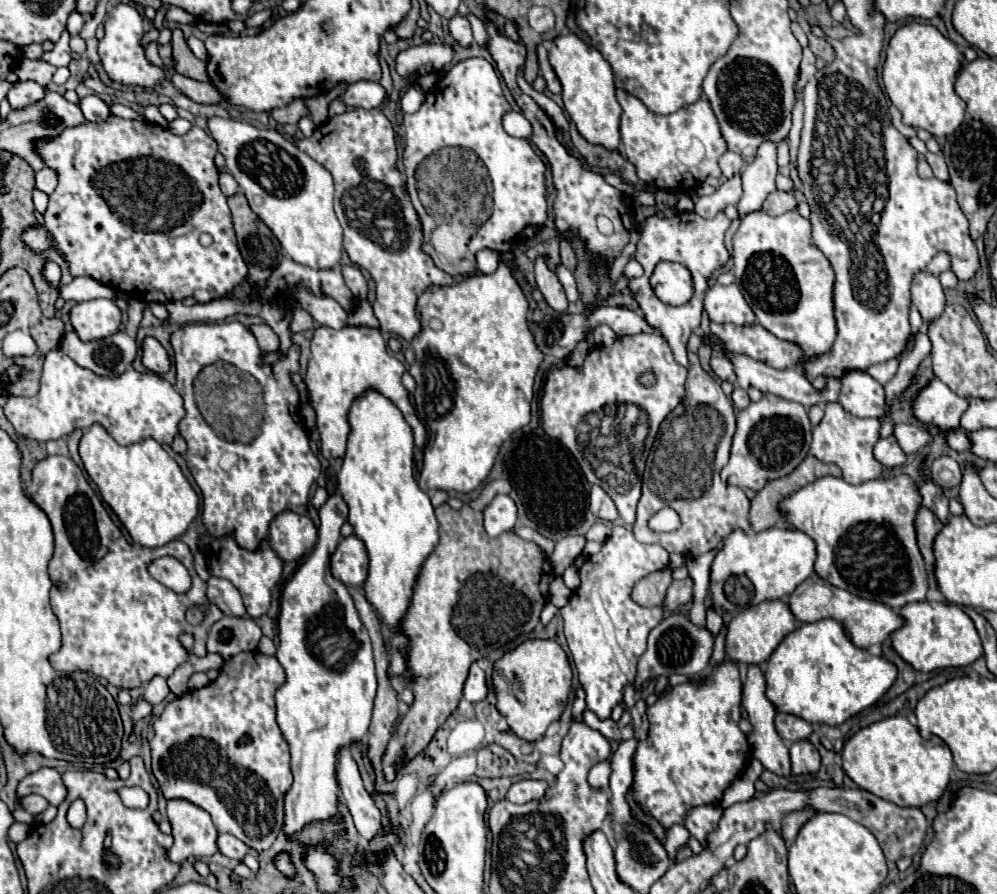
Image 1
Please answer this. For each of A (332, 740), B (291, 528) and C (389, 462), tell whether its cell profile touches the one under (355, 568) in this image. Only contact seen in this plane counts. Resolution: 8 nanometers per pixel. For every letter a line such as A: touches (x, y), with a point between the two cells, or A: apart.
A: touches (331, 568)
B: apart
C: touches (367, 555)

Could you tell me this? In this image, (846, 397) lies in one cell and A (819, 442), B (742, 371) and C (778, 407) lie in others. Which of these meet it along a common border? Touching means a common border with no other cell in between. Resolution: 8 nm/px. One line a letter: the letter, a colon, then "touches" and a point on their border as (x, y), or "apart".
A: touches (853, 414)
B: touches (839, 390)
C: apart

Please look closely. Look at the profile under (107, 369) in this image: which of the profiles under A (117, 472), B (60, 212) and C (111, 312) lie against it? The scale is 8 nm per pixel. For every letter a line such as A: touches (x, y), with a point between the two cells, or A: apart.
A: apart
B: touches (138, 300)
C: touches (93, 338)

